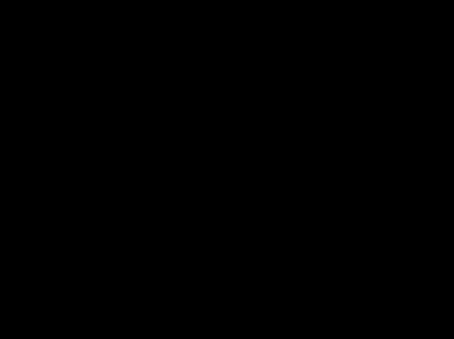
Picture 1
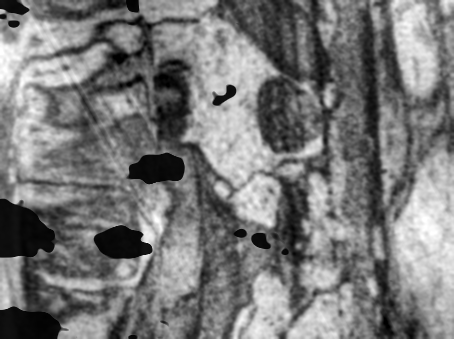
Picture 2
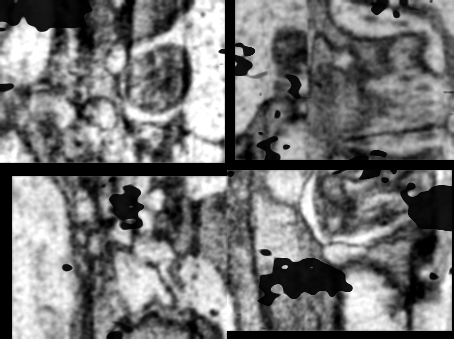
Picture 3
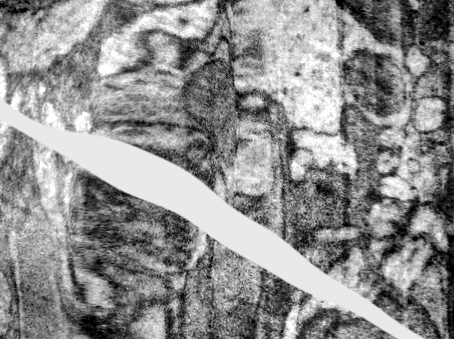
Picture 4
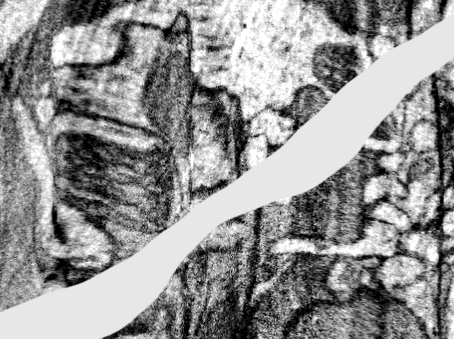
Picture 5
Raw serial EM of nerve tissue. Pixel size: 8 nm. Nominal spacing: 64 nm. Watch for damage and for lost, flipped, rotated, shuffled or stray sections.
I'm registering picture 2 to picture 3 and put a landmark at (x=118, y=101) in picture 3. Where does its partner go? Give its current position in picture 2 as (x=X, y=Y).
(x=332, y=138)

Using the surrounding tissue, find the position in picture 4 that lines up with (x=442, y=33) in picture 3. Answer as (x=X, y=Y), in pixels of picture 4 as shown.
(x=104, y=27)

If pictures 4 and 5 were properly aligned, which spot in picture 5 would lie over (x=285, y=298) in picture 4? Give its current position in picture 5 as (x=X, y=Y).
(x=271, y=279)

